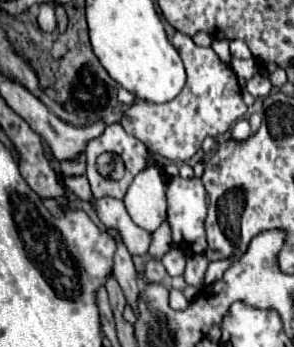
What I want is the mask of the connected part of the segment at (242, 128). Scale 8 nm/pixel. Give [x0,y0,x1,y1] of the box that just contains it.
[231,119,251,141]

